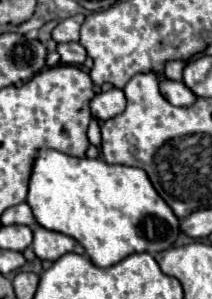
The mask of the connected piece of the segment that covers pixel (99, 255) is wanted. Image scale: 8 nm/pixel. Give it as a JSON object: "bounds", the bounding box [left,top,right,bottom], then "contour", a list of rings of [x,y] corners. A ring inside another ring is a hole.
{"bounds":[26,149,180,267],"contour":[[[54,149],[38,151],[30,175],[26,203],[30,205],[38,225],[76,239],[86,249],[92,263],[96,263],[98,267],[116,265],[132,253],[148,251],[150,255],[154,255],[168,249],[180,235],[180,219],[172,213],[164,199],[160,199],[148,175],[138,167],[110,165],[104,159],[70,157]]]}

